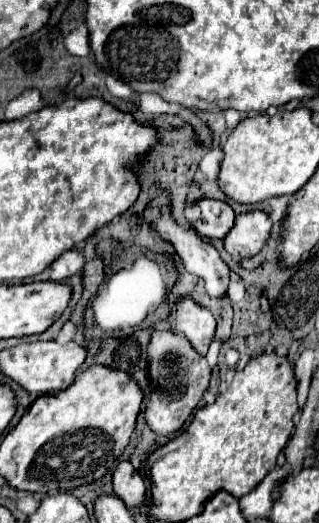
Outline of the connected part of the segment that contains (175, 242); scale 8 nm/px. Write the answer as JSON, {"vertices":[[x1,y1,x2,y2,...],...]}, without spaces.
{"vertices":[[158,196,148,210,144,210,144,220,152,222,156,226,156,232,168,240,174,246,174,252,182,258,186,270,190,274,196,274,198,278,202,278,206,282,206,292,210,298,224,298,228,292,228,284,230,284,230,268,224,264,224,260,220,258,220,254,216,252,216,248,204,240,200,240,198,234,194,234,192,230,184,230,182,226,178,226,172,216,170,216,170,200,166,196]]}

